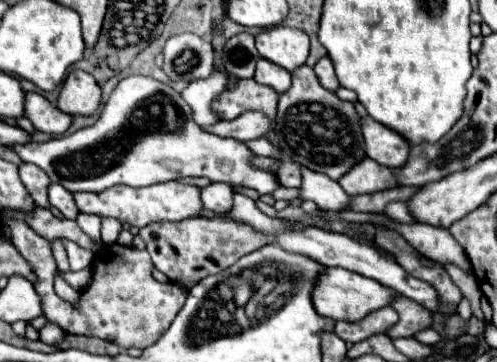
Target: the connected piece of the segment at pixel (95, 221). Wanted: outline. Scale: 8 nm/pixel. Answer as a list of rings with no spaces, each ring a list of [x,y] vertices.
[[[79,214],[77,216],[77,224],[93,238],[93,240],[101,240],[99,238],[99,226],[101,226],[101,218],[99,216],[89,216],[89,214]]]

